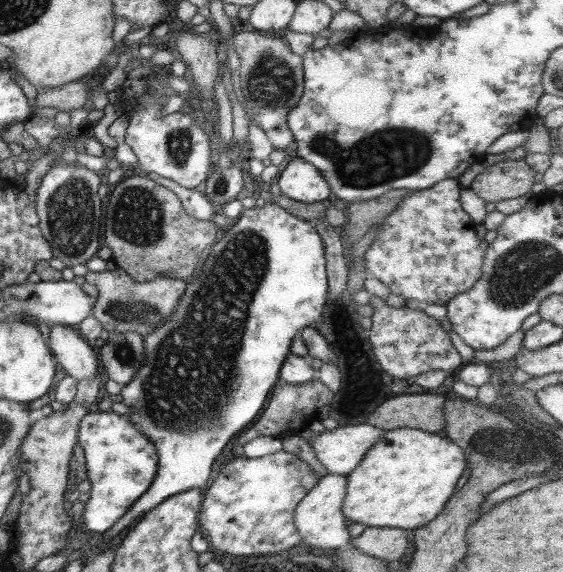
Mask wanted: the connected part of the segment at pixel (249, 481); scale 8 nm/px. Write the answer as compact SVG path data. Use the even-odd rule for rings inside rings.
M282 449L269 455L256 458L238 457L222 465L218 469L216 478L205 491L205 497L200 504L199 530L210 542L214 553L231 553L231 555L271 555L279 551L289 551L293 545L302 541L293 523L293 513L299 501L307 492L315 487L318 477L304 461L295 454Z

